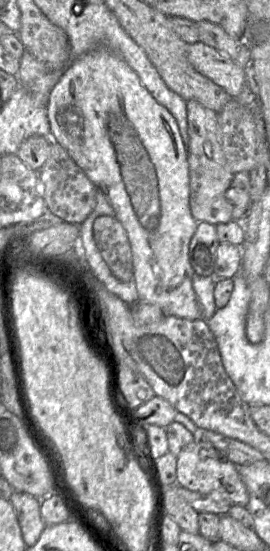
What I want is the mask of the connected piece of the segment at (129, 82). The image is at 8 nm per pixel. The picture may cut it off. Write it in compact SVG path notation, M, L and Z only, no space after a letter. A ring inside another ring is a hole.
M107 50L86 53L69 63L51 90L46 113L52 140L67 150L88 179L103 192L127 232L139 300L159 306L168 315L201 319L189 260L190 241L199 222L192 216L189 205L187 147L173 115L155 100L122 58Z

